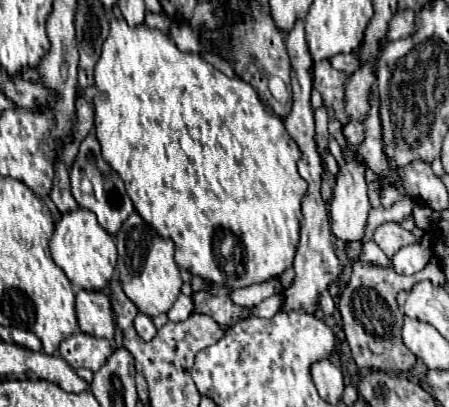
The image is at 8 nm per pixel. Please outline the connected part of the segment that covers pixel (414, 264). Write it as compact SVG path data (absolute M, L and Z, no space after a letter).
M407 245L393 255L391 263L395 273L413 275L413 273L419 273L429 263L429 259L431 259L431 251L425 249L423 245Z

